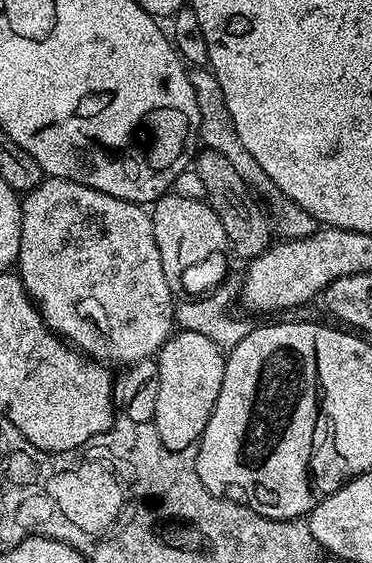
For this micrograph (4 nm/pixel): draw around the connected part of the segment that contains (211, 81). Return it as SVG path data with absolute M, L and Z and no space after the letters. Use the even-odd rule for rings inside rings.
M191 67L187 73L190 79L190 85L194 86L195 97L198 101L198 124L197 136L199 142L207 149L216 151L226 157L226 161L237 170L238 177L241 177L244 184L249 190L262 195L261 200L267 209L269 222L273 234L280 239L305 239L307 236L313 235L320 229L317 219L310 216L310 213L302 209L296 202L290 201L288 197L280 189L274 181L267 176L266 171L262 169L262 165L258 164L246 147L242 145L242 139L238 137L237 130L234 129L232 118L229 110L226 109L225 98L222 95L221 85L217 81L217 77L213 74L211 68Z

